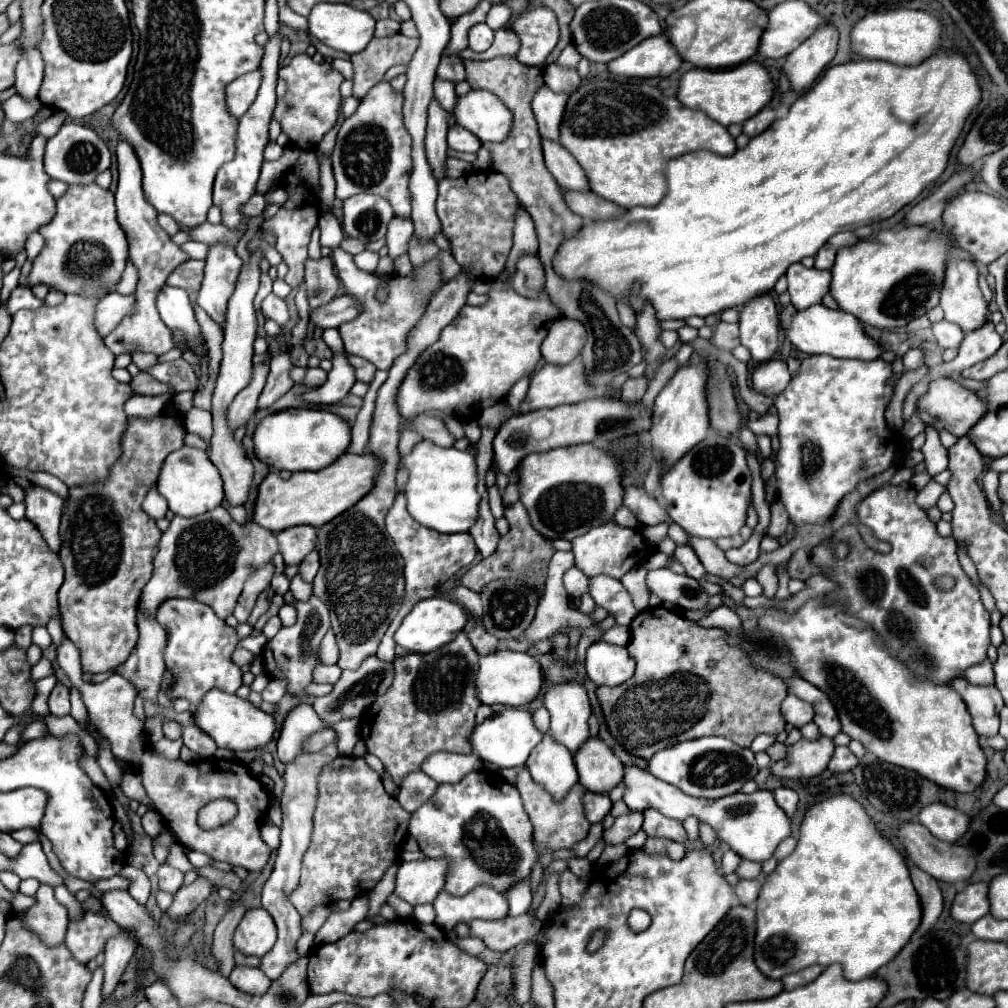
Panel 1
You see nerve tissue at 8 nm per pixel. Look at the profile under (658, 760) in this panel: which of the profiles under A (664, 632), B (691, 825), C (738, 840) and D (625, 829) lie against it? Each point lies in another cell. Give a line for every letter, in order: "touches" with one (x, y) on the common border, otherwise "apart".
A: touches (700, 737)
B: apart
C: touches (687, 793)
D: apart

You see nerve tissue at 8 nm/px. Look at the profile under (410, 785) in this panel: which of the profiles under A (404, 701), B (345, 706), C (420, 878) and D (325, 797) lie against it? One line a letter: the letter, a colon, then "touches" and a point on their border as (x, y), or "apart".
A: touches (407, 775)
B: apart
C: apart
D: touches (401, 806)

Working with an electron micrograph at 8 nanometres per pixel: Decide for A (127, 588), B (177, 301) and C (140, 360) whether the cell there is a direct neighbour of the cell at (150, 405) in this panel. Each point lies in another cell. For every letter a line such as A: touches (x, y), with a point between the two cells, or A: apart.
A: touches (146, 417)
B: apart
C: apart

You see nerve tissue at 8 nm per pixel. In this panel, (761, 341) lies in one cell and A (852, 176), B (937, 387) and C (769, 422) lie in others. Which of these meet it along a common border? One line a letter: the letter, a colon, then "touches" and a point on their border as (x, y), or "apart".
A: touches (753, 297)
B: apart
C: apart

